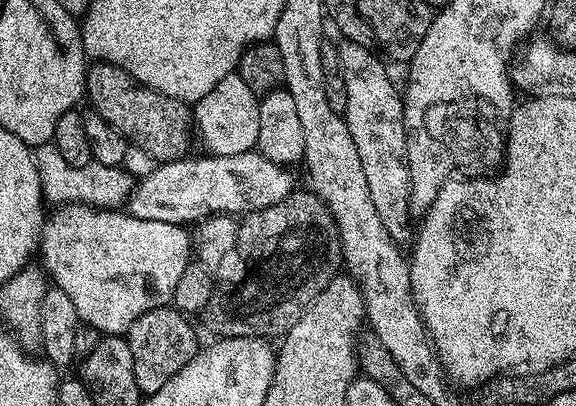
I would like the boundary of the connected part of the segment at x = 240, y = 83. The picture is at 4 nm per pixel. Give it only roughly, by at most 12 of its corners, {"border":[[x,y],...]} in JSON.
{"border":[[238,74],[193,105],[213,156],[252,151],[260,97]]}

